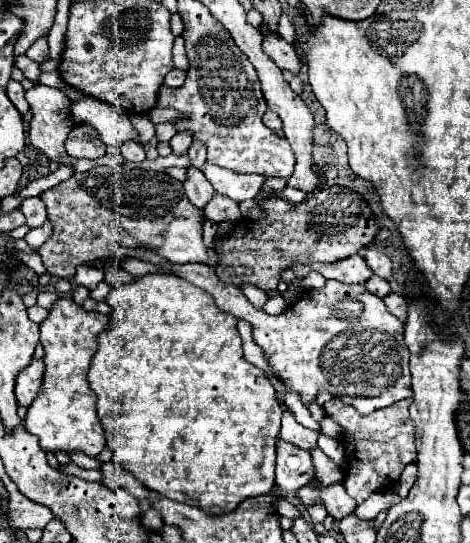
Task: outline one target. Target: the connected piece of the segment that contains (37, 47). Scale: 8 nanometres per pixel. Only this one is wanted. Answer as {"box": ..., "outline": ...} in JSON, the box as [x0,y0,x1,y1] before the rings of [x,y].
{"box":[26,37,48,63],"outline":[[[46,37],[38,39],[38,41],[26,51],[26,55],[28,55],[30,59],[34,59],[36,63],[42,63],[44,59],[48,59],[48,43],[46,43]]]}

